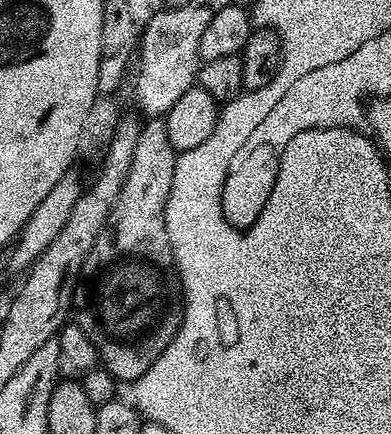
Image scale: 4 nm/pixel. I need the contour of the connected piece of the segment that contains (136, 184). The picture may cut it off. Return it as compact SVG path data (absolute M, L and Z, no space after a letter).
M165 120L147 121L150 122L142 125L140 139L136 139L132 167L128 167L128 179L124 179L124 187L120 187L120 195L108 215L106 230L98 236L96 243L92 243L92 251L88 251L88 259L84 259L72 302L73 320L82 328L84 335L92 339L101 368L107 369L119 383L137 381L144 371L148 371L148 367L152 367L152 363L156 363L180 327L184 304L178 275L174 270L172 247L168 243L168 227L164 223L178 154L172 147L172 139L168 139Z

